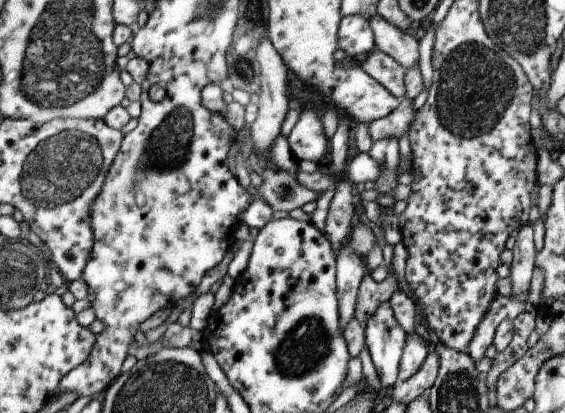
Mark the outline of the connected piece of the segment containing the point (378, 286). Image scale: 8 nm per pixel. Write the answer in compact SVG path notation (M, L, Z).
M389 270L381 283L375 283L370 272L360 280L354 304L354 317L359 322L366 322L376 312L377 308L389 300L395 287L399 287L395 274Z

